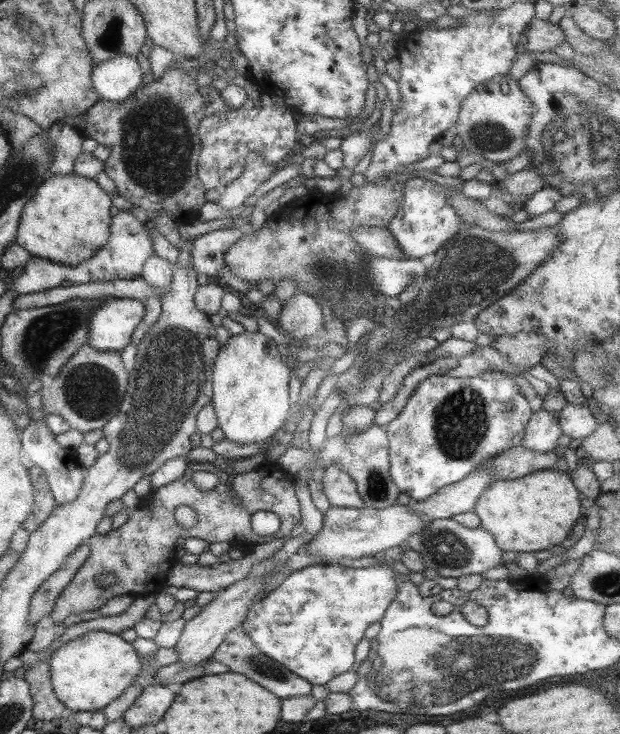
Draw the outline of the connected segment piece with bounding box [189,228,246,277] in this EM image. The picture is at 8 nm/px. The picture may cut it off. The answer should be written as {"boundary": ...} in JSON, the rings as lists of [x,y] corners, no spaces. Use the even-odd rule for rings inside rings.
{"boundary":[[[222,228],[204,233],[191,240],[189,253],[191,253],[192,262],[189,262],[189,265],[193,267],[195,274],[201,272],[207,277],[219,274],[224,264],[223,255],[226,250],[244,234],[246,234],[246,228]]]}

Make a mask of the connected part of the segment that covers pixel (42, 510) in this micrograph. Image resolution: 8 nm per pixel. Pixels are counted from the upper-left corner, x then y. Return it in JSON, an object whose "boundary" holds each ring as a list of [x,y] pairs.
{"boundary":[[[28,465],[28,476],[33,486],[34,503],[28,517],[22,522],[21,529],[32,533],[43,524],[49,513],[56,507],[50,486],[41,468]]]}

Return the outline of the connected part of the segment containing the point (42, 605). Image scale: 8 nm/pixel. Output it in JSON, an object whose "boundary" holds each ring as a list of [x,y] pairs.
{"boundary":[[[88,546],[75,548],[64,558],[62,565],[45,578],[41,582],[41,586],[33,592],[29,602],[29,614],[27,614],[27,621],[31,627],[35,628],[41,617],[50,614],[55,599],[61,594],[64,586],[67,586],[67,582],[73,578],[73,574],[79,570],[88,554]]]}

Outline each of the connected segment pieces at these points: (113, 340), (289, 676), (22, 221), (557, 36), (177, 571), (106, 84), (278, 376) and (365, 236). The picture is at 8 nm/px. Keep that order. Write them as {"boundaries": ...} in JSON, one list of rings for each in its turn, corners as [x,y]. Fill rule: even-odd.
{"boundaries":[[[[115,297],[103,301],[89,317],[87,344],[99,352],[118,352],[131,343],[132,332],[145,313],[143,302]]],[[[241,624],[225,633],[225,639],[223,639],[221,644],[213,651],[210,658],[226,666],[229,673],[245,676],[247,680],[251,680],[251,682],[259,684],[261,688],[265,688],[267,692],[275,694],[277,698],[284,699],[309,694],[309,692],[311,692],[312,684],[292,674],[290,670],[287,670],[283,665],[261,653],[261,651],[253,645],[253,641],[249,639],[247,633],[243,631]]],[[[71,173],[51,175],[43,181],[29,202],[25,202],[17,226],[17,240],[15,244],[24,248],[30,256],[47,259],[60,265],[75,266],[77,263],[91,257],[103,242],[109,239],[109,208],[111,196],[105,193],[94,179],[89,179]]],[[[533,17],[525,32],[526,50],[532,52],[550,52],[559,43],[565,41],[565,34],[555,23]]],[[[287,538],[274,539],[264,544],[257,544],[253,546],[252,552],[245,551],[244,555],[238,560],[229,558],[224,560],[224,558],[222,558],[218,562],[215,562],[209,566],[200,567],[197,563],[192,565],[183,565],[174,561],[172,567],[167,573],[166,583],[169,586],[175,586],[175,588],[191,588],[191,590],[195,590],[198,593],[217,593],[219,590],[225,590],[227,586],[231,586],[233,582],[237,582],[237,580],[241,580],[241,578],[246,577],[247,574],[249,574],[253,564],[257,564],[261,562],[261,560],[265,560],[274,555],[278,550],[281,549],[281,547],[283,547],[284,541],[286,539]]],[[[119,56],[95,65],[91,82],[99,99],[121,102],[137,90],[142,72],[135,57]]],[[[243,331],[231,335],[217,350],[211,370],[212,398],[210,406],[215,413],[217,428],[221,430],[224,440],[234,444],[249,445],[267,441],[278,434],[287,418],[289,418],[288,383],[290,360],[283,360],[277,351],[277,344],[271,338],[255,331]]],[[[357,227],[351,229],[353,242],[359,244],[365,253],[378,257],[403,258],[399,244],[385,227]]]]}

